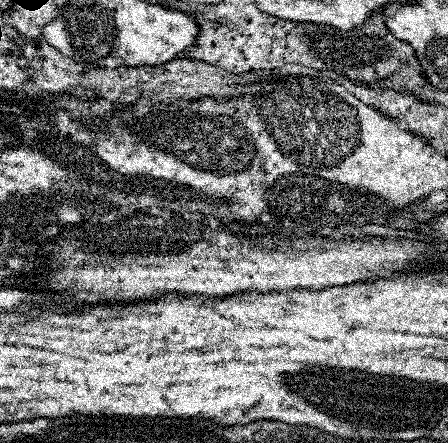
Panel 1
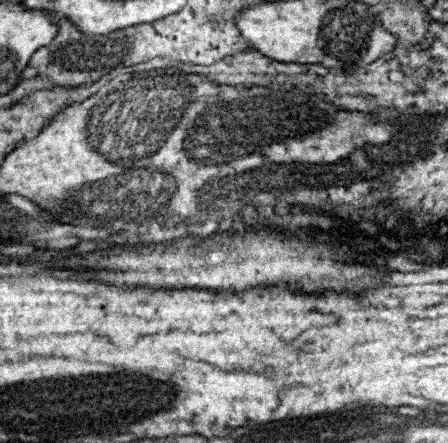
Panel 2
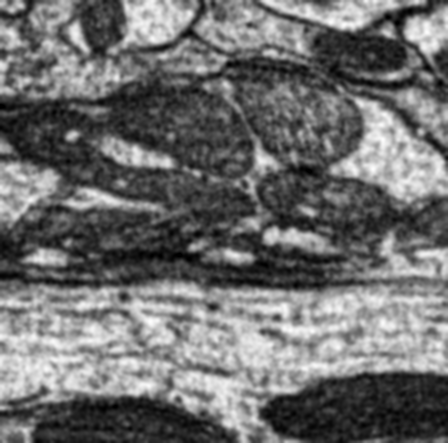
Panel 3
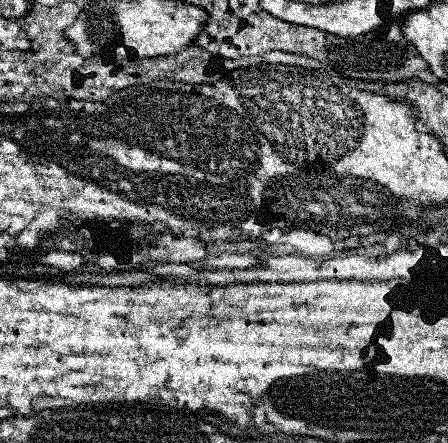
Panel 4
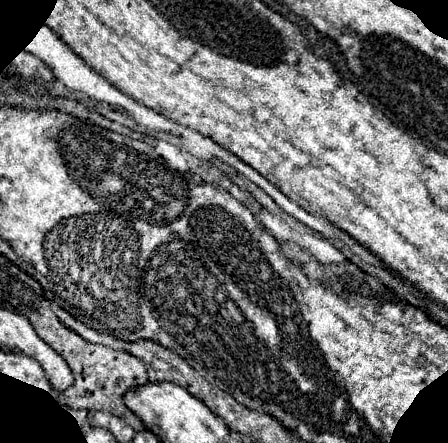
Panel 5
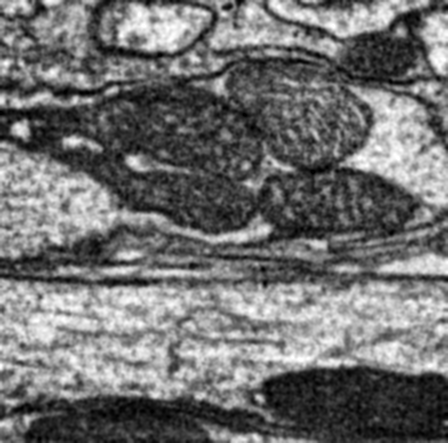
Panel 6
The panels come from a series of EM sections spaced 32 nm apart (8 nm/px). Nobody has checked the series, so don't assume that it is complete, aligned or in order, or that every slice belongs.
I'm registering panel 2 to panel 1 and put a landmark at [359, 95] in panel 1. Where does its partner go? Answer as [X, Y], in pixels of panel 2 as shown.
[88, 97]

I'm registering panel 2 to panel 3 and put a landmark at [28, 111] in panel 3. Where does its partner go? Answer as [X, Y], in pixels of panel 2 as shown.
[425, 114]

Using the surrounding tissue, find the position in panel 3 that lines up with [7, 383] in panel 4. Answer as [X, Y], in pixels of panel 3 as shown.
[7, 377]

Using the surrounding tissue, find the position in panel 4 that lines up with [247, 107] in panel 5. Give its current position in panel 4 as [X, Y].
[269, 335]

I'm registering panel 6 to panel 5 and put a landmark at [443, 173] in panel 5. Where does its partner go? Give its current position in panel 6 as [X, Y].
[66, 389]

